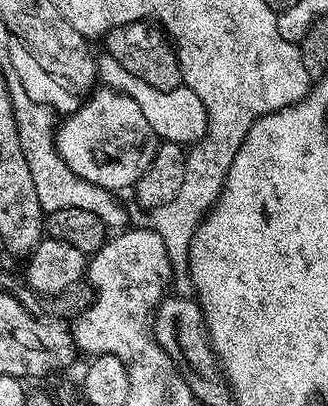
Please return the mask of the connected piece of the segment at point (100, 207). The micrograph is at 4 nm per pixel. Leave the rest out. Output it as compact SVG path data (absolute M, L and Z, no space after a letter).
M29 97L26 98L26 117L30 117L30 121L34 121L34 129L38 129L38 133L34 133L34 137L30 137L30 141L26 141L26 125L18 125L20 145L23 147L24 158L32 173L36 195L39 196L39 203L42 204L43 210L51 213L60 211L64 207L80 207L84 211L92 211L96 215L100 215L100 219L111 230L121 230L127 224L125 207L114 198L117 196L111 190L82 181L65 165L55 147L52 125L50 127L49 123L45 121L45 117L40 112L40 106Z

